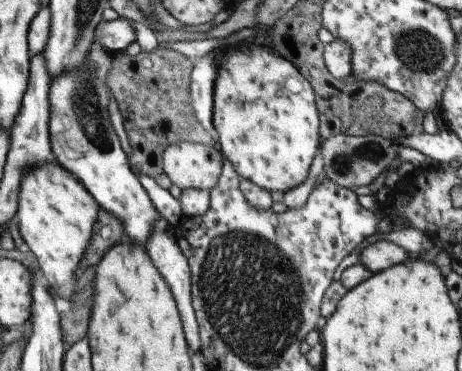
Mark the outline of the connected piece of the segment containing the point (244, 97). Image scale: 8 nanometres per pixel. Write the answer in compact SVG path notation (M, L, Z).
M248 38L248 41L242 41L242 49L238 49L235 46L228 46L220 50L220 55L214 59L214 67L216 67L216 77L214 77L214 83L212 83L212 113L211 122L216 130L216 147L221 152L223 158L234 167L236 175L240 179L246 179L257 185L266 191L288 191L301 185L302 181L306 179L308 175L308 169L312 163L312 159L319 151L320 137L319 137L319 119L317 109L315 106L315 99L313 96L312 88L310 84L304 79L303 75L297 70L290 61L280 57L280 55L274 55L274 51L271 49L269 42L257 42L254 38Z

